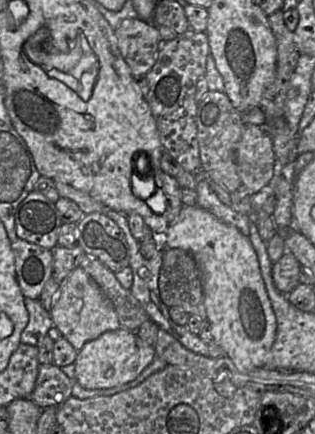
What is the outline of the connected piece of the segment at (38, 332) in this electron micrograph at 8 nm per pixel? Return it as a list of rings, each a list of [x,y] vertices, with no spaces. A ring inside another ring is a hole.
[[[25,298],[26,309],[29,314],[29,320],[21,333],[21,343],[31,346],[37,346],[44,336],[48,334],[49,329],[54,325],[50,311],[47,311],[39,299]]]

